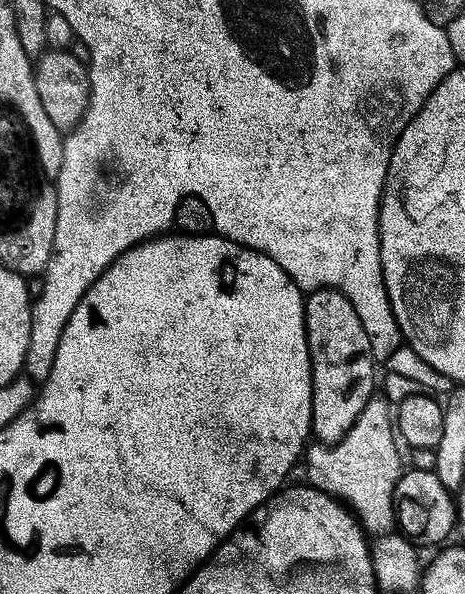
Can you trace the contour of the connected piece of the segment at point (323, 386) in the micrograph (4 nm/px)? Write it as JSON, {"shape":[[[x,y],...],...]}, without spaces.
{"shape":[[[314,289],[304,299],[304,326],[308,336],[308,350],[312,365],[311,421],[313,436],[321,443],[335,445],[340,442],[358,419],[359,413],[378,389],[378,373],[372,370],[372,344],[366,335],[354,303],[337,289]]]}

